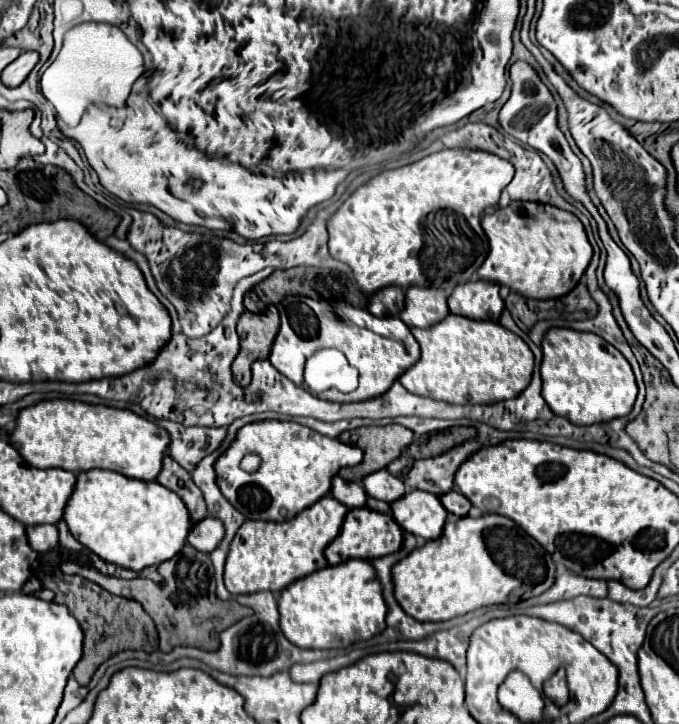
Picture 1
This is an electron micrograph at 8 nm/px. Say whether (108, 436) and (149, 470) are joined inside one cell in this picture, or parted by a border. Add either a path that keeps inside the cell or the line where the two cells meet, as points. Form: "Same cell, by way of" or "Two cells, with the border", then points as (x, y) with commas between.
Same cell, by way of (108, 447)

